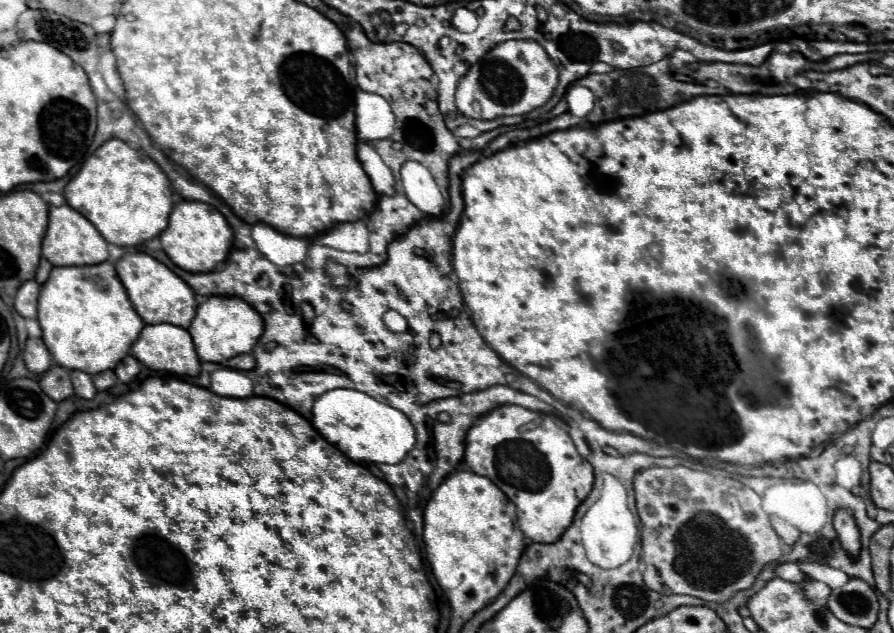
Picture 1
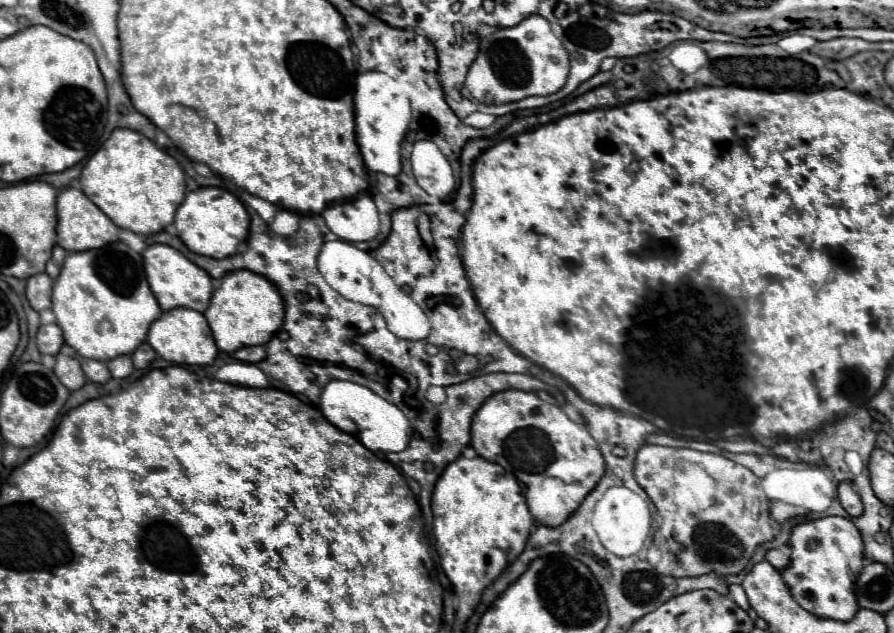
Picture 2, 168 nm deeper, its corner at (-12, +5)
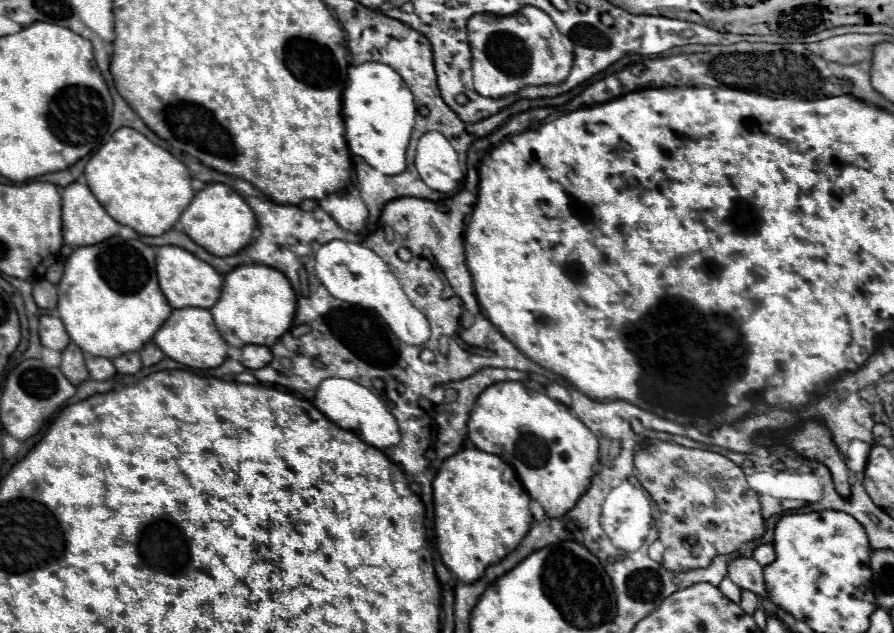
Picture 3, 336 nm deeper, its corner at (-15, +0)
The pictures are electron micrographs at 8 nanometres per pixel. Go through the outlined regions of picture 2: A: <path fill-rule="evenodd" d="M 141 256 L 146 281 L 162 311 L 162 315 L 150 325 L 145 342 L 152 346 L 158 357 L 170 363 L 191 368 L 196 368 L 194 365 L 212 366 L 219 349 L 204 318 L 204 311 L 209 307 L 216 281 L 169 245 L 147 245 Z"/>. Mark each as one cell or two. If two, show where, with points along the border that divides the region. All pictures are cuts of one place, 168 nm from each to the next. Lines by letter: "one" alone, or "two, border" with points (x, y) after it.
A: two, border (162, 312), (176, 307), (185, 307), (197, 310), (203, 314)

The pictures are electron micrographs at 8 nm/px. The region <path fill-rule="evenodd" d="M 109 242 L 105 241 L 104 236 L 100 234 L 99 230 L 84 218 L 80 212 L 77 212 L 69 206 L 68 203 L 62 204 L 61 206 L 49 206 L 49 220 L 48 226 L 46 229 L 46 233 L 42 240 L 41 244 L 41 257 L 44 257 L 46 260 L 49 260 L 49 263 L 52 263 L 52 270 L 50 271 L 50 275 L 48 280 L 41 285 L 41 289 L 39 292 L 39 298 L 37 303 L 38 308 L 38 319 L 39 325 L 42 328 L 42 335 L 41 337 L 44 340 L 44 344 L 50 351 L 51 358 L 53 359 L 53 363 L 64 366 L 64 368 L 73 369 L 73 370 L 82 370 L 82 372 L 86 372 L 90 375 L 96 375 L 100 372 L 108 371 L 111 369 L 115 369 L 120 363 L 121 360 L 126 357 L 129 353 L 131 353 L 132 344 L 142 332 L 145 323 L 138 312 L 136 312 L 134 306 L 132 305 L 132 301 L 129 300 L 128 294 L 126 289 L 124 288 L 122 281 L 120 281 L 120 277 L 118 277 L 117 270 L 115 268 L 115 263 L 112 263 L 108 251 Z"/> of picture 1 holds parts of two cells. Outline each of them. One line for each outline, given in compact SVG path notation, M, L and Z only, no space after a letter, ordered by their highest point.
M68 203L49 206L49 220L41 244L41 257L49 260L52 267L101 264L110 259L108 246L109 242L105 241L96 226Z
M110 260L86 266L54 266L48 280L41 285L39 295L37 321L42 328L41 337L53 363L64 368L82 370L90 375L115 369L131 353L132 344L145 326L118 277L115 263Z

